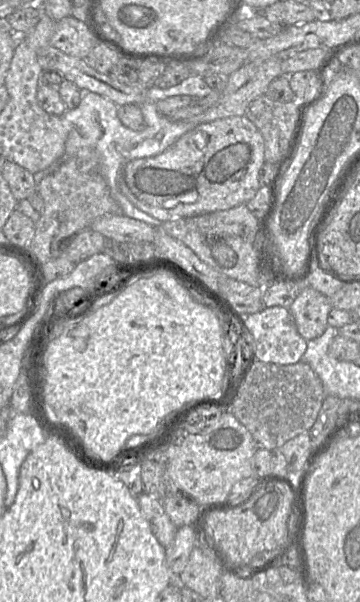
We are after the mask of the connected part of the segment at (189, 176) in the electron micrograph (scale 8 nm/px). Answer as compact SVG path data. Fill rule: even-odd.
M245 115L226 117L199 124L158 155L128 162L122 169L120 191L160 222L193 217L246 204L260 188L258 173L263 163L264 139L257 127Z

